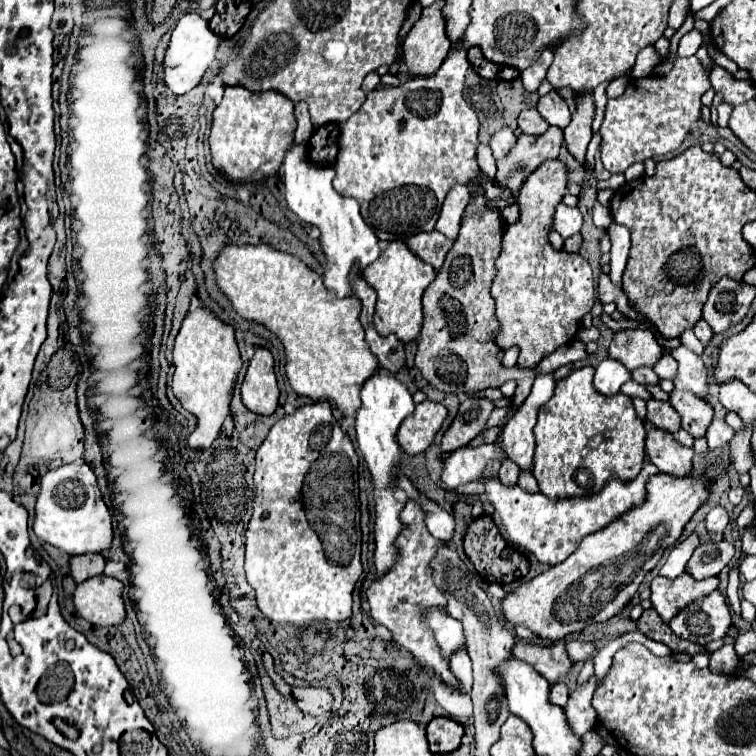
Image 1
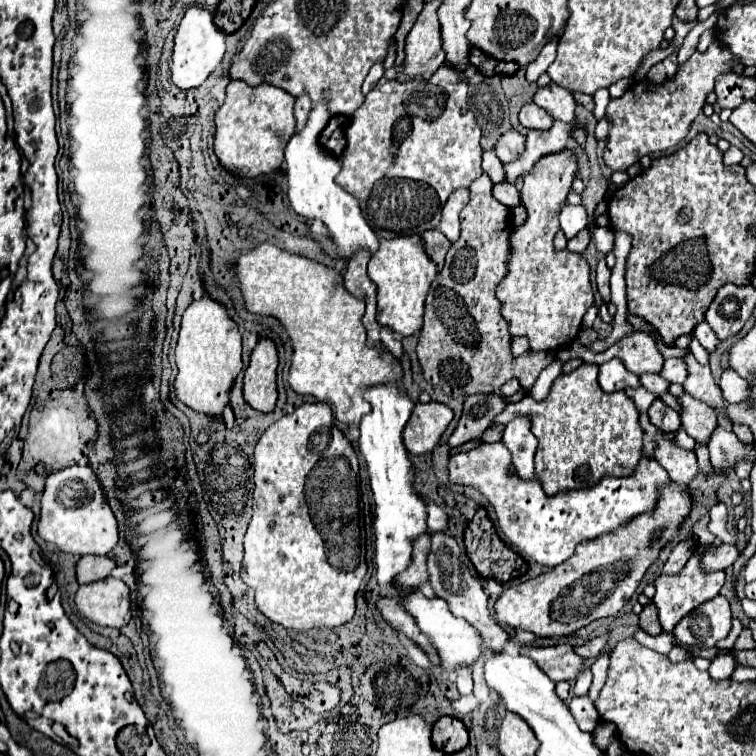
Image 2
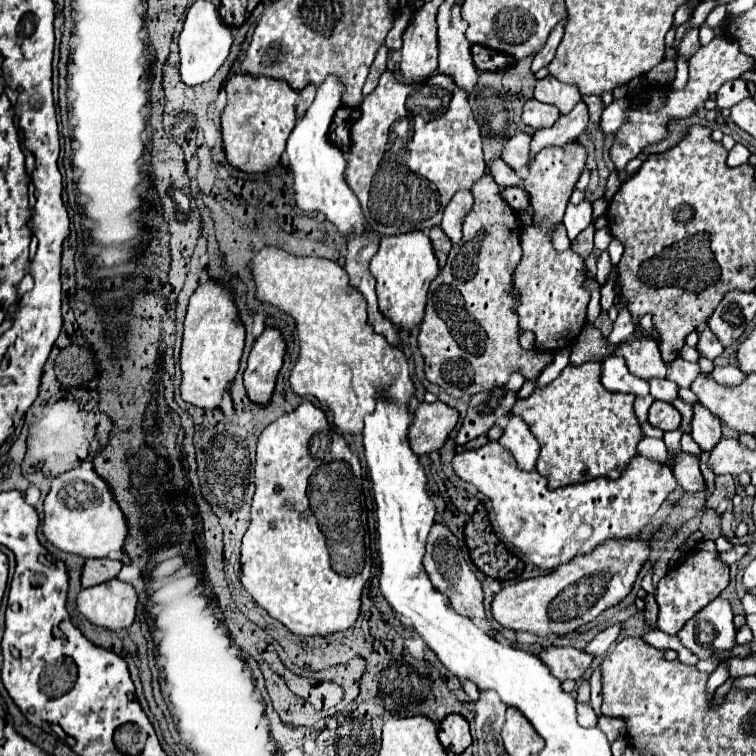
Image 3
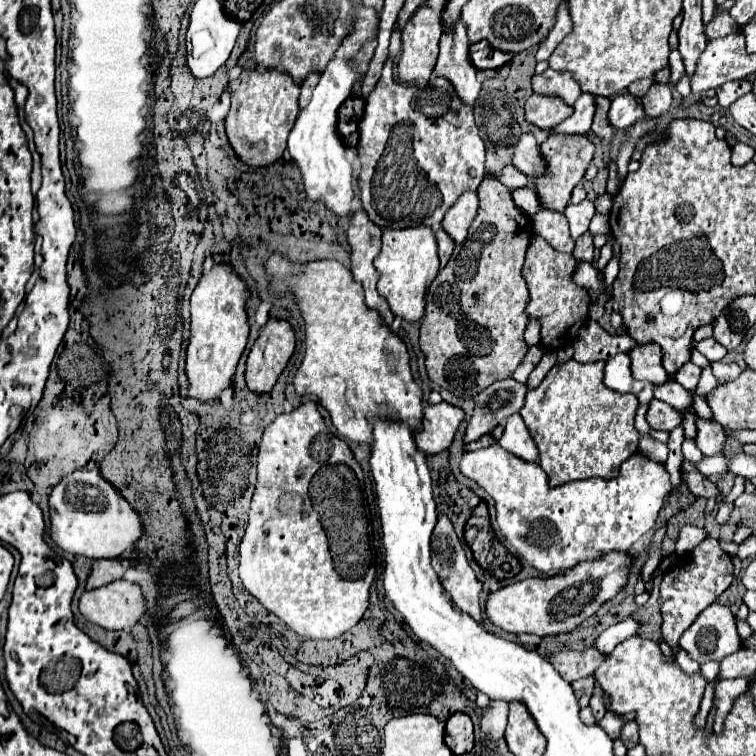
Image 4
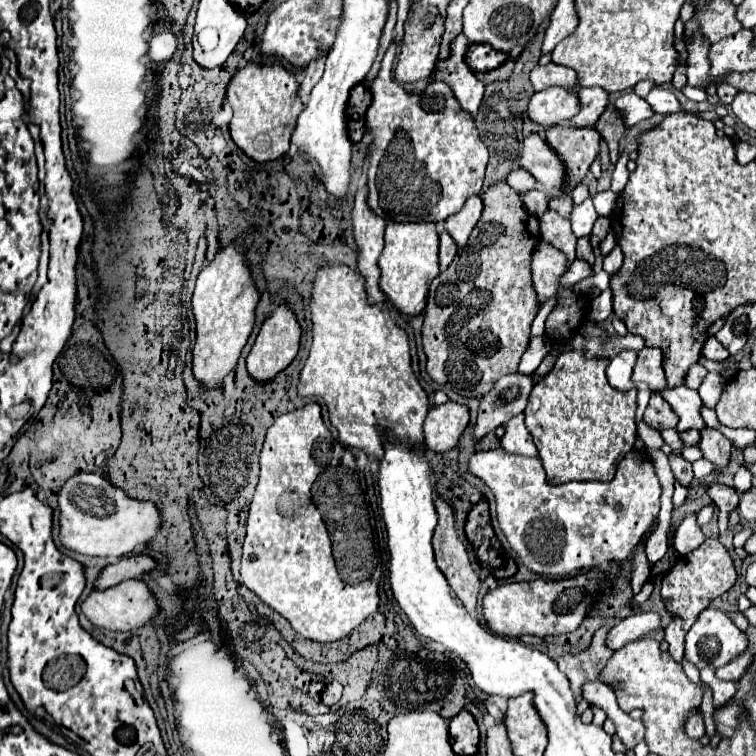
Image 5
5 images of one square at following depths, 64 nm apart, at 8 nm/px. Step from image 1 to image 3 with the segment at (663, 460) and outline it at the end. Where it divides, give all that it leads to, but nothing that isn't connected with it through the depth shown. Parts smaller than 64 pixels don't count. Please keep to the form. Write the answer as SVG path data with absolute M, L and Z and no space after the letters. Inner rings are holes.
M668 452L668 460L666 464L670 466L672 474L676 476L676 482L684 488L684 490L690 490L690 492L698 492L698 490L704 490L706 484L704 484L704 478L700 474L700 468L698 468L698 458L692 456L692 454L686 454L686 452L680 452L680 454L670 454Z

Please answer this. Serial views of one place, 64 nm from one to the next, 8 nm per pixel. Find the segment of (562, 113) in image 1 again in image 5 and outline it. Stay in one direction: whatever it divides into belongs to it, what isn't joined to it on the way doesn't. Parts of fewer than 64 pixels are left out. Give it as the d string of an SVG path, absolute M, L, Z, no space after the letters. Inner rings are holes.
M546 64L546 66L536 66L530 74L534 90L544 90L550 86L562 86L566 90L574 90L578 86L576 82L576 72L572 68L564 68L558 64Z

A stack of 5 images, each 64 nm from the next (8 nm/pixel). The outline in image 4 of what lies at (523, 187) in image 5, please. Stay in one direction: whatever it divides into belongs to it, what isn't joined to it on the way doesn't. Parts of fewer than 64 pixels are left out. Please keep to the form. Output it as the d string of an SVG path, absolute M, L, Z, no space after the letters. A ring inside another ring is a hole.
M512 164L504 166L504 170L502 170L502 174L498 176L498 180L500 180L504 186L508 186L510 190L524 188L524 186L528 186L528 184L530 184L530 178L528 178L528 176L524 176L522 172L518 172Z

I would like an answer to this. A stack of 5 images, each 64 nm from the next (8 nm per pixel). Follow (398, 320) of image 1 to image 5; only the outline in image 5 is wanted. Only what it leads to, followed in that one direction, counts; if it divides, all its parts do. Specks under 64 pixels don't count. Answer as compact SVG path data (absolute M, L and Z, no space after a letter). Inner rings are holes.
M388 222L384 234L384 250L378 258L382 270L380 290L392 302L392 306L402 314L422 314L426 306L426 296L432 280L440 274L438 268L438 232L434 222Z

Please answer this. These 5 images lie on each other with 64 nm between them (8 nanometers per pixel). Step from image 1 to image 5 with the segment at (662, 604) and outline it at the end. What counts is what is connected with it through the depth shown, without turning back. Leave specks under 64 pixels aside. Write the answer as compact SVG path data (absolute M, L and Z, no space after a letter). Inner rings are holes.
M708 538L704 540L694 552L680 558L676 566L666 572L662 578L662 600L668 612L672 612L674 620L664 628L666 642L670 644L670 656L680 662L684 658L684 636L690 630L690 626L696 622L698 614L718 596L722 596L726 590L730 590L736 582L736 570L734 562L728 554L728 550L716 540Z

